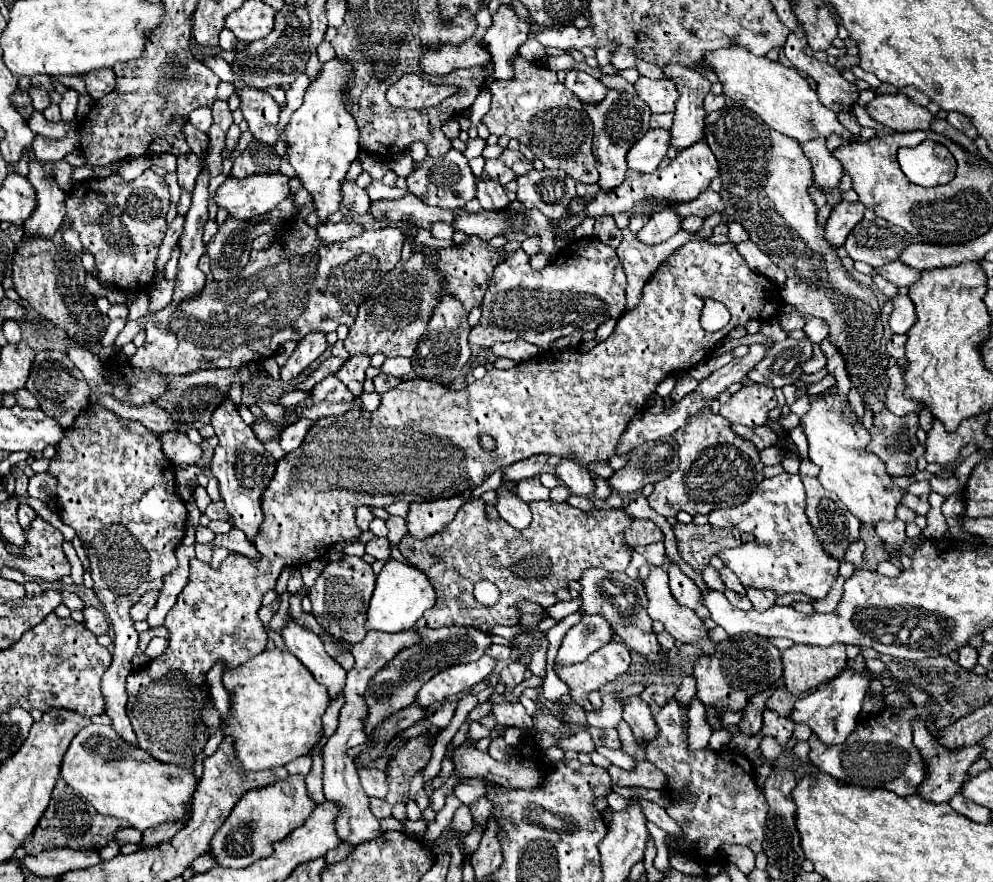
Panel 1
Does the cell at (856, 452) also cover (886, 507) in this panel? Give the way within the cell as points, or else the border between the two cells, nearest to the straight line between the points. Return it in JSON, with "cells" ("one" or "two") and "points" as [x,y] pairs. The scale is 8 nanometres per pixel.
{"cells":"one","points":[[866,484]]}

